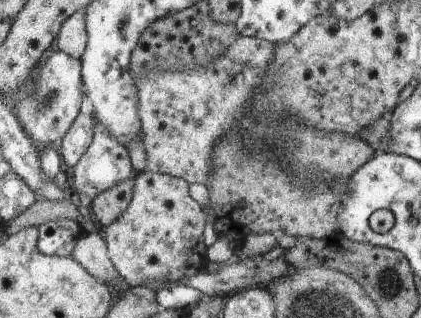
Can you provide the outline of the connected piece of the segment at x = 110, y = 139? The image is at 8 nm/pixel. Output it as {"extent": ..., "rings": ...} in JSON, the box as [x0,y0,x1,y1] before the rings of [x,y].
{"extent":[73,93,137,199],"rings":[[[84,93],[83,105],[81,105],[79,113],[85,113],[93,117],[93,121],[95,121],[95,125],[93,125],[95,127],[95,139],[92,146],[87,149],[87,153],[81,157],[81,161],[77,165],[73,165],[74,194],[84,194],[93,199],[97,194],[114,186],[119,181],[124,182],[133,179],[137,173],[128,149],[98,120],[91,101]]]}

